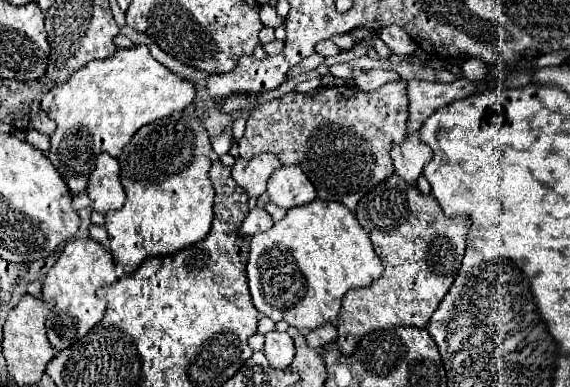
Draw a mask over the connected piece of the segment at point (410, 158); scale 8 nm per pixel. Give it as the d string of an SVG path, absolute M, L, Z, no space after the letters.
M417 131L407 133L401 145L391 147L391 159L395 165L395 173L411 185L423 173L423 167L425 163L431 161L431 157L433 157L433 151L425 143L419 141Z

